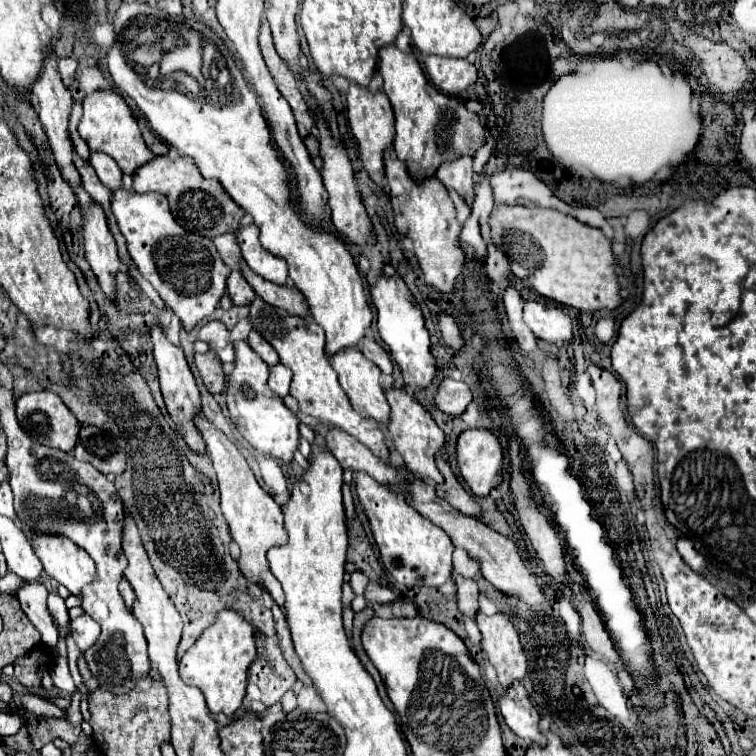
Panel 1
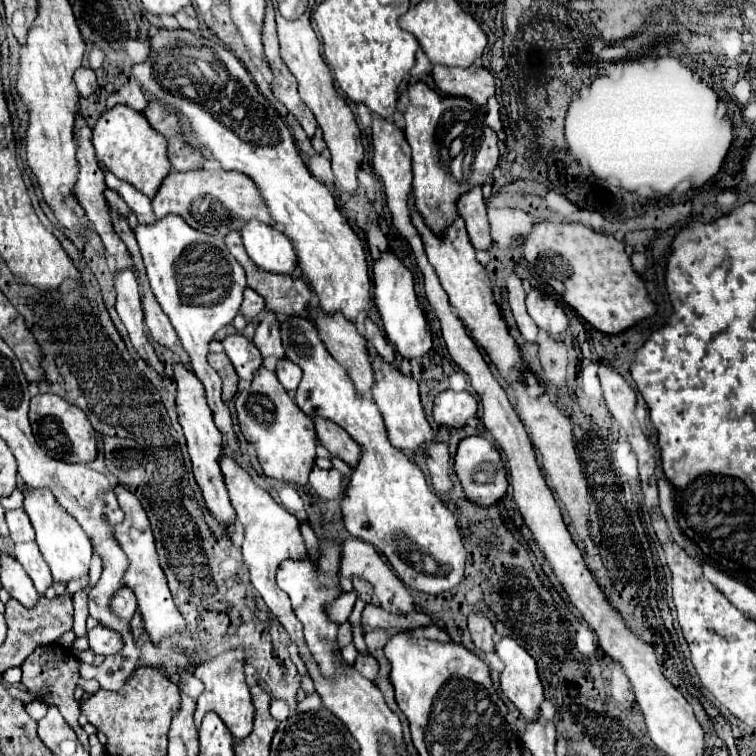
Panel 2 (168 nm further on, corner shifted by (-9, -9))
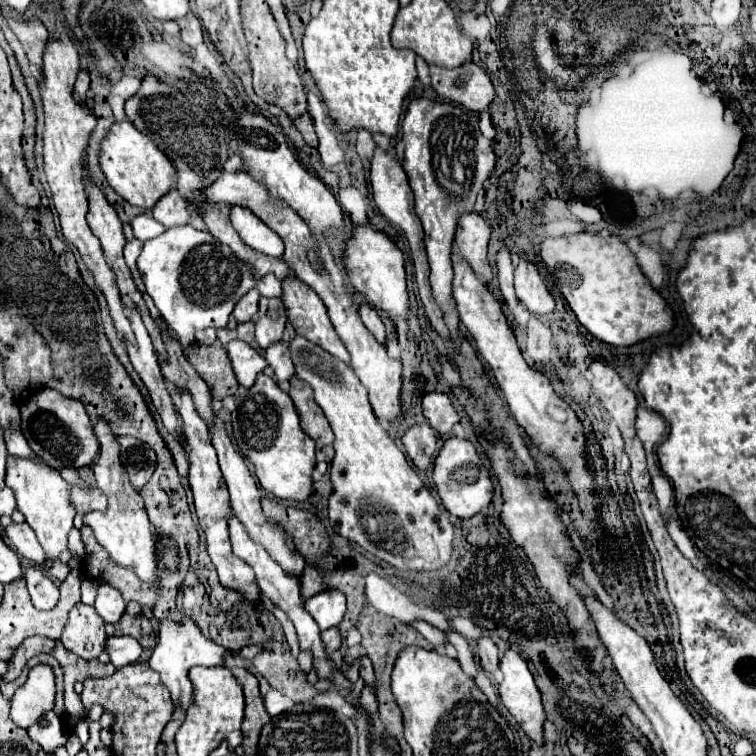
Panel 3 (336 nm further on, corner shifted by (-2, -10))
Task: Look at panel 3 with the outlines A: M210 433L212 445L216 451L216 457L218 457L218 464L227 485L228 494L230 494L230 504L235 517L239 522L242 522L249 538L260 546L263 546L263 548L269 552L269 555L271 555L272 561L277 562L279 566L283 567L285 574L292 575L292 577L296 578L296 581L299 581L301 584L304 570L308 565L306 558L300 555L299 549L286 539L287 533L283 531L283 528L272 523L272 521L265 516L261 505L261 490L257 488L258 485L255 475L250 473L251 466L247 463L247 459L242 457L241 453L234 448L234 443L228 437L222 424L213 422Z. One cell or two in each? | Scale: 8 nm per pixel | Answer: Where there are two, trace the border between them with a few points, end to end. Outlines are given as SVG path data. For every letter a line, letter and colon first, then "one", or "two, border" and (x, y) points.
A: one

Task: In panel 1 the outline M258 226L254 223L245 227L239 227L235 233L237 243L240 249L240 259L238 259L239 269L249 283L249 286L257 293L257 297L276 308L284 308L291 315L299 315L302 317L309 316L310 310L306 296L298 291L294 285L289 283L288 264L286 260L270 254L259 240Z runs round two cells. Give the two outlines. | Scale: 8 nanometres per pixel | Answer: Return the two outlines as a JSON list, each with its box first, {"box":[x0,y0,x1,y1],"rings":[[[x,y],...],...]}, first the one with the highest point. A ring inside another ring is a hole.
[{"box":[235,223,289,286],"rings":[[[254,223],[237,229],[235,236],[241,252],[240,257],[264,280],[281,286],[289,284],[286,260],[265,250],[261,246],[259,233],[258,226]]]},{"box":[238,259,310,317],"rings":[[[238,259],[239,269],[249,283],[249,286],[257,293],[257,297],[276,308],[284,308],[291,315],[302,317],[309,316],[310,310],[306,296],[298,291],[292,284],[281,286],[264,280],[262,276],[253,272],[244,259]]]}]

